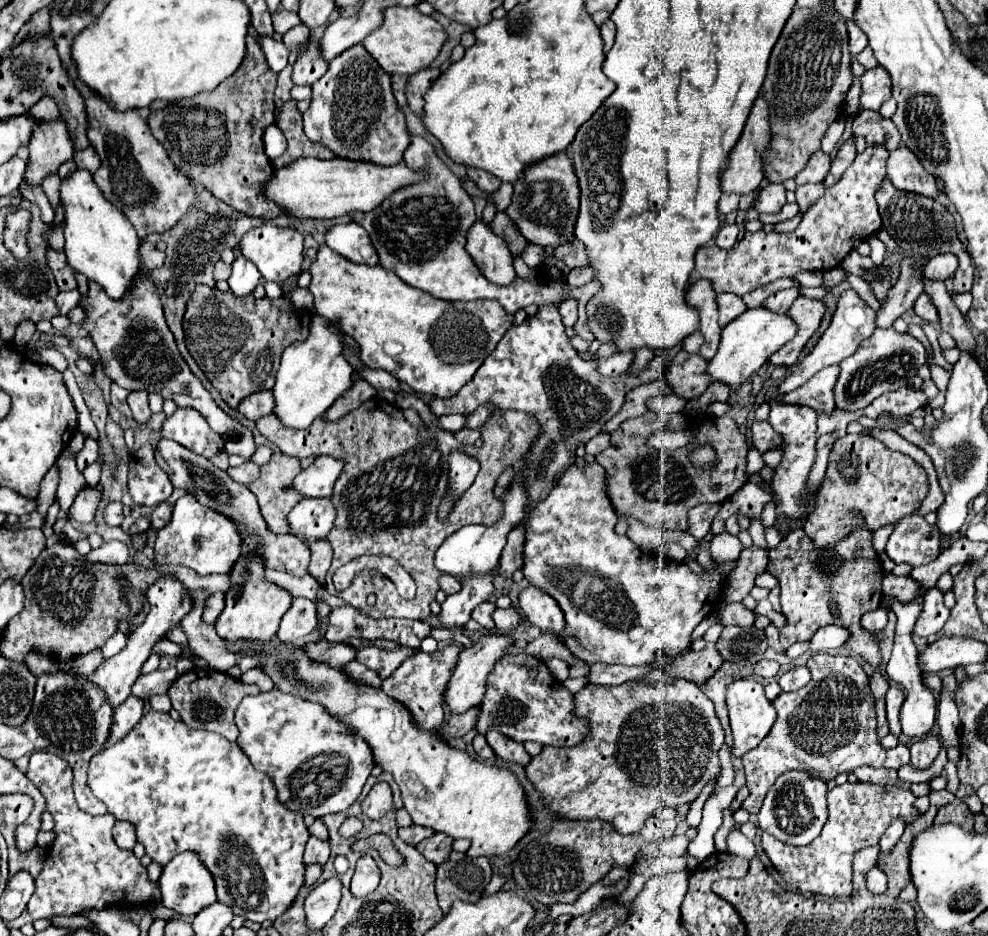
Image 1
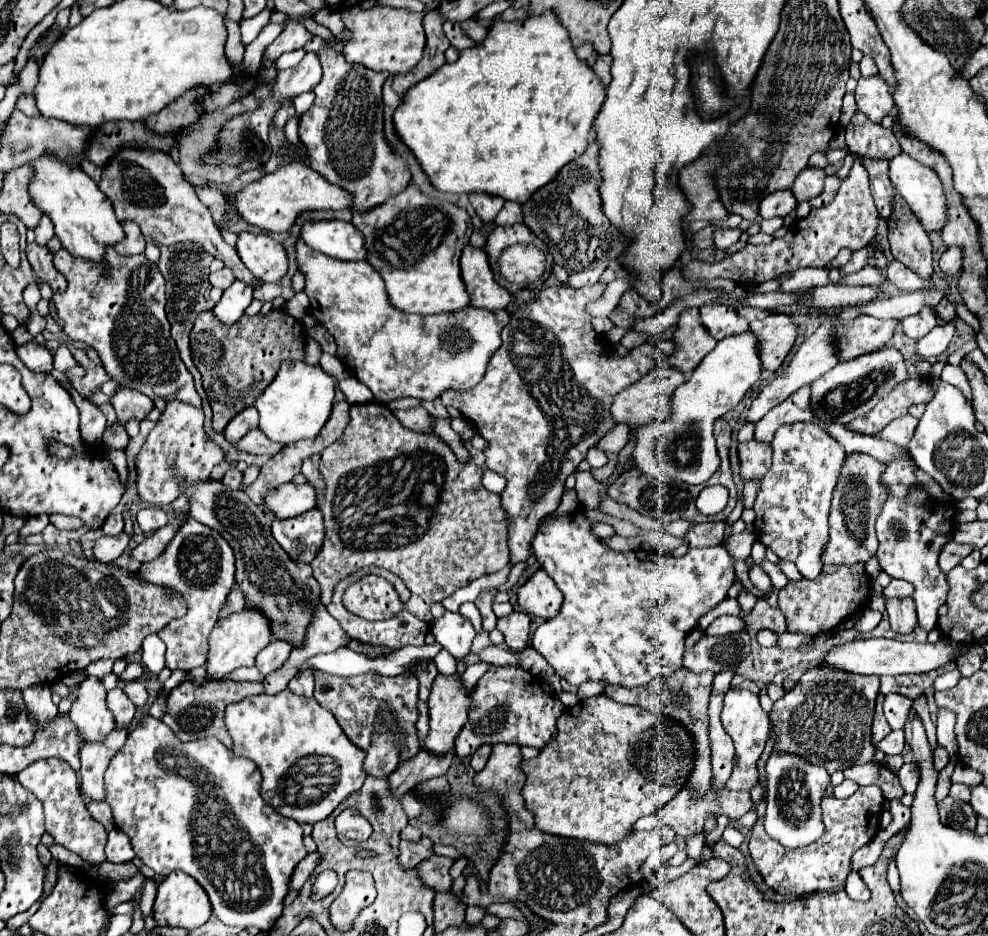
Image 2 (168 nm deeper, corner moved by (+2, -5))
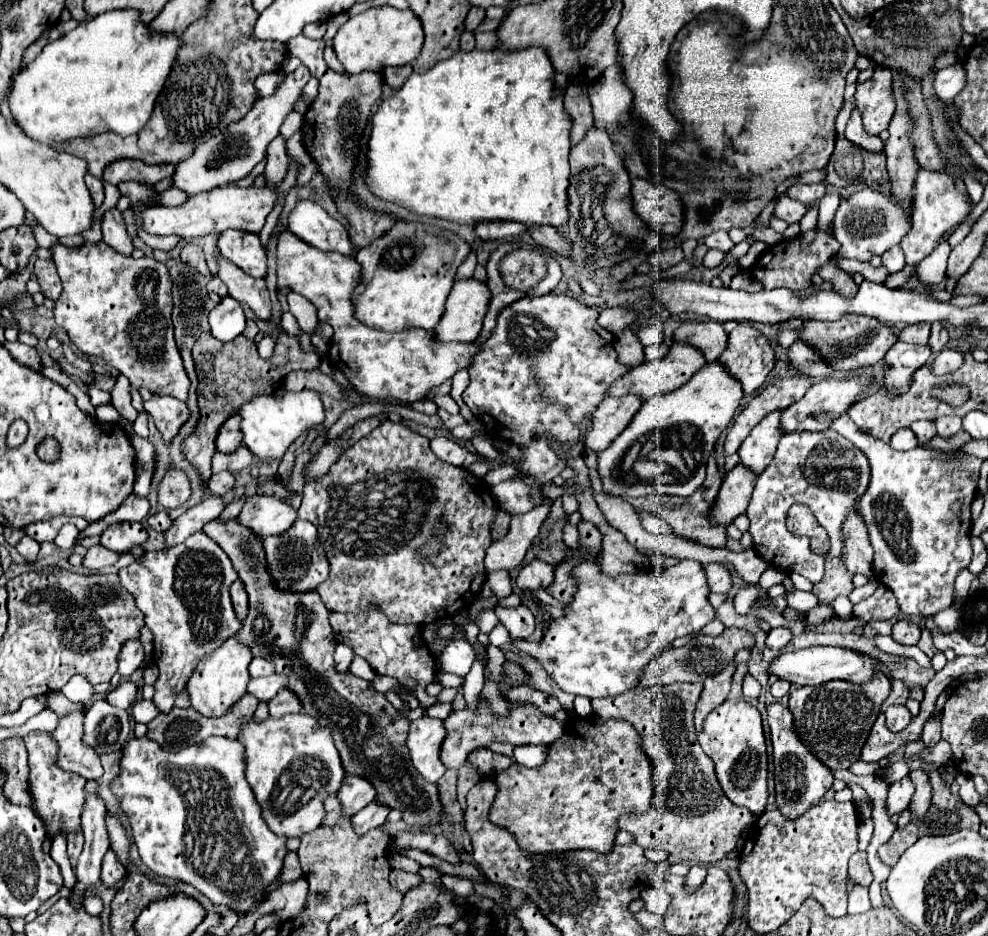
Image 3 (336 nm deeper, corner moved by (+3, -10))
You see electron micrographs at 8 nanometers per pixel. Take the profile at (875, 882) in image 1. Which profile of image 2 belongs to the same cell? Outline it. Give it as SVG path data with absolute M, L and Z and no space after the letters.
M849 873L847 877L847 885L845 885L845 891L849 893L849 897L857 899L857 901L867 901L871 897L871 891L869 887L865 885L865 881L861 881L861 875L859 873Z

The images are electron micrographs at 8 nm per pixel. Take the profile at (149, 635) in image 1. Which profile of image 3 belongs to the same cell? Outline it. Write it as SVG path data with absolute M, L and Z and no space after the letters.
M86 710L72 712L70 716L62 718L58 722L58 728L52 732L54 742L58 744L58 758L56 766L60 766L64 772L78 774L86 780L100 780L104 774L100 756L82 744L82 720Z

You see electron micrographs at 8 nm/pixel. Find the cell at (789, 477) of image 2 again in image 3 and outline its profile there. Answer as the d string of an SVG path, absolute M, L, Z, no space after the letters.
M834 430L794 432L782 436L778 450L768 468L760 474L748 506L750 534L754 550L770 564L784 572L796 572L818 584L824 576L824 558L810 550L810 540L794 536L786 528L786 514L792 504L806 504L828 530L830 556L842 556L842 524L870 482L870 464L864 452Z

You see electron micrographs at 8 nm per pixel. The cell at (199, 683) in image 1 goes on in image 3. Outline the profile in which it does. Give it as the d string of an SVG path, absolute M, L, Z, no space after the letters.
M244 694L238 704L230 708L230 712L222 718L202 718L202 714L196 714L196 710L190 708L172 708L170 714L158 714L150 724L148 724L148 738L158 742L164 750L168 752L180 752L188 746L200 744L210 736L226 736L226 738L236 738L242 730L242 724L248 722L254 716L254 710L258 706L258 700L252 694Z

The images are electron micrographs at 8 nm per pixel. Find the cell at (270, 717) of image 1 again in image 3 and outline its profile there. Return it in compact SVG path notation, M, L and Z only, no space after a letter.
M288 714L284 718L270 716L260 724L252 720L246 722L238 740L246 748L246 762L248 762L246 778L256 800L260 800L262 818L266 820L268 828L280 836L302 836L306 832L316 830L324 820L324 806L322 806L324 798L328 794L336 794L344 780L344 768L338 750L332 742L332 730L320 726L314 718L306 714Z

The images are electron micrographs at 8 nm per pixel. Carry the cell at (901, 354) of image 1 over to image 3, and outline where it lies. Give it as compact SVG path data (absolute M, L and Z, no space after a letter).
M848 376L842 380L820 380L818 384L810 386L808 392L792 406L788 406L782 412L780 418L780 430L784 434L790 432L814 432L814 430L826 430L830 426L830 422L834 418L838 418L838 414L846 412L852 404L854 404L854 396L858 396L860 392L868 390L872 386L872 382L866 376Z

